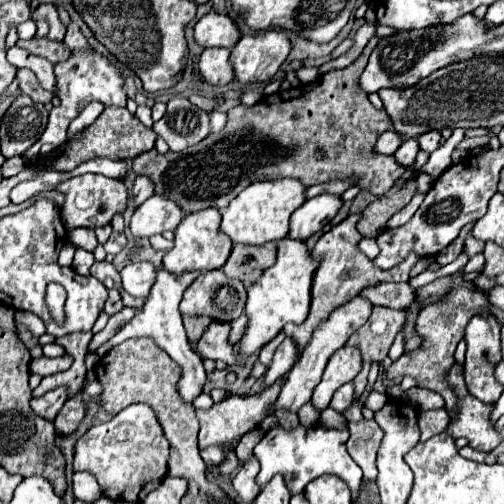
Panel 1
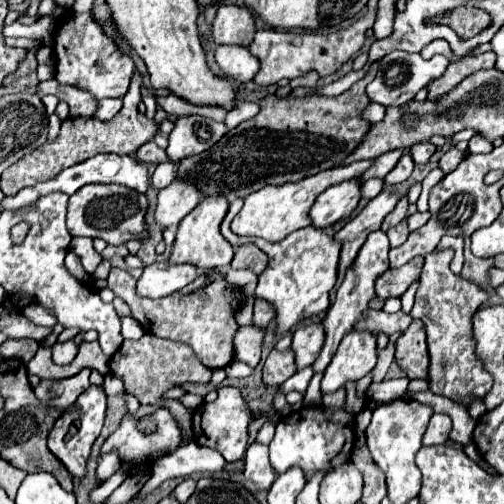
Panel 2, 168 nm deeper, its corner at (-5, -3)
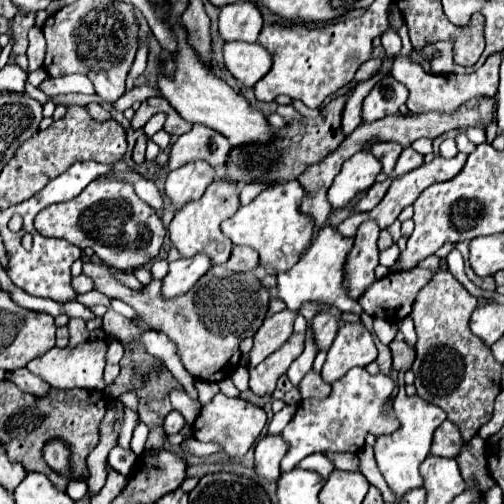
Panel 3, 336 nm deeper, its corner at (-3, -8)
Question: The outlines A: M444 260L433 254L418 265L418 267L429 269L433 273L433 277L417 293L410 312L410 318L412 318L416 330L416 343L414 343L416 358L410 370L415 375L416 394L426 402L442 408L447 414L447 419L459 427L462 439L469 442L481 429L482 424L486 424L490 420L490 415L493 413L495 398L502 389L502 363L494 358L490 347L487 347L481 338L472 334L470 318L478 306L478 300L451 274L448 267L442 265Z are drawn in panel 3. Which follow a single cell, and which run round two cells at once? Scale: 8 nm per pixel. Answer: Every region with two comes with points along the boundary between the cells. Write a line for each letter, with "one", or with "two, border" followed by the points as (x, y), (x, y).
A: one

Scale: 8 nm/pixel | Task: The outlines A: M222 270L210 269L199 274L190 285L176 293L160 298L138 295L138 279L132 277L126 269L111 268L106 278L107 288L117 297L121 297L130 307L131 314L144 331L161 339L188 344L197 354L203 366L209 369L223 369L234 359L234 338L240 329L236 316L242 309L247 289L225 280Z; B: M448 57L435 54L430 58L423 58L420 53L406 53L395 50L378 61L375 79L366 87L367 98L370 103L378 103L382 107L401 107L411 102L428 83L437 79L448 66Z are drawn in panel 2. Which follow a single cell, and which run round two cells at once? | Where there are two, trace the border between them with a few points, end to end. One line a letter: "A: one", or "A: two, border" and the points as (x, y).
A: one
B: one

